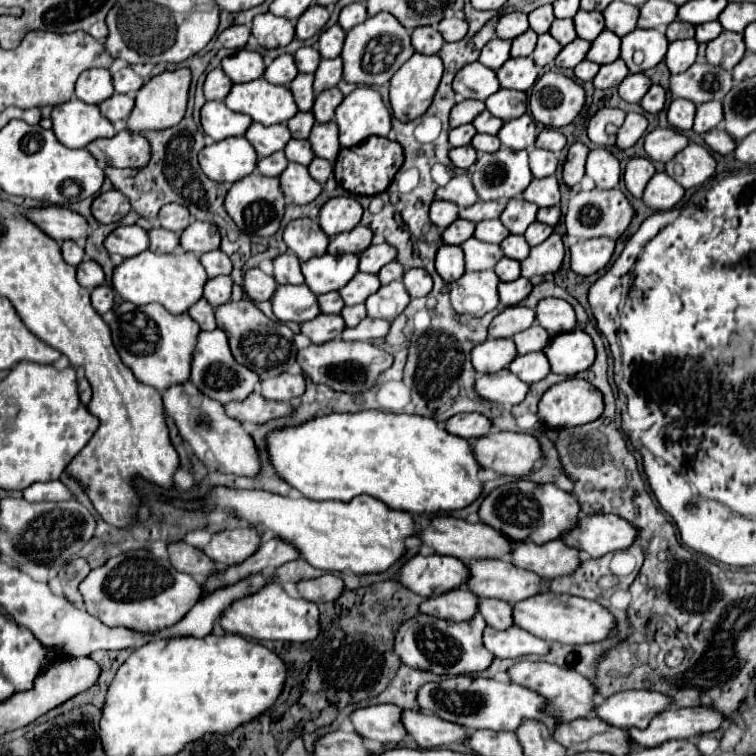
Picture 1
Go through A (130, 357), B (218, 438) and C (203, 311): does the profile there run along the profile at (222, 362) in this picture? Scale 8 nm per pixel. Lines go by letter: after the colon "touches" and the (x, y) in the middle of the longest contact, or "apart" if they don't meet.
A: touches (192, 354)
B: touches (203, 392)
C: touches (208, 330)

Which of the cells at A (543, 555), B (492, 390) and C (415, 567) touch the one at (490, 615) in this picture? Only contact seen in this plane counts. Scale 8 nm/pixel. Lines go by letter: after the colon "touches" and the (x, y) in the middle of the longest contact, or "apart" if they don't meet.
A: apart
B: apart
C: apart

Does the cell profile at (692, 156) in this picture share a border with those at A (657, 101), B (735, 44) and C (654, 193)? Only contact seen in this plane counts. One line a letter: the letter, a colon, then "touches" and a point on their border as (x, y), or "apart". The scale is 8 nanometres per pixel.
A: apart
B: apart
C: touches (674, 180)

